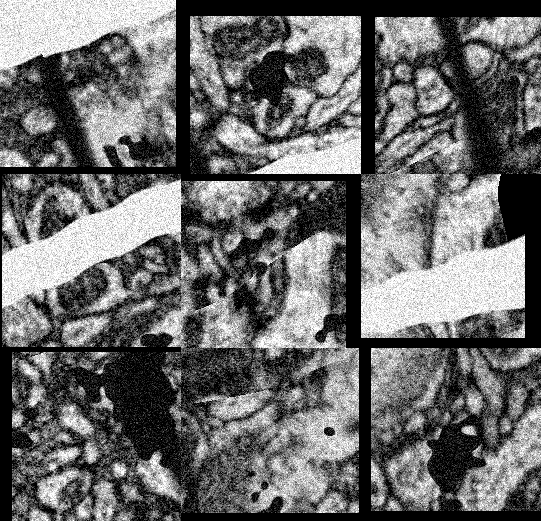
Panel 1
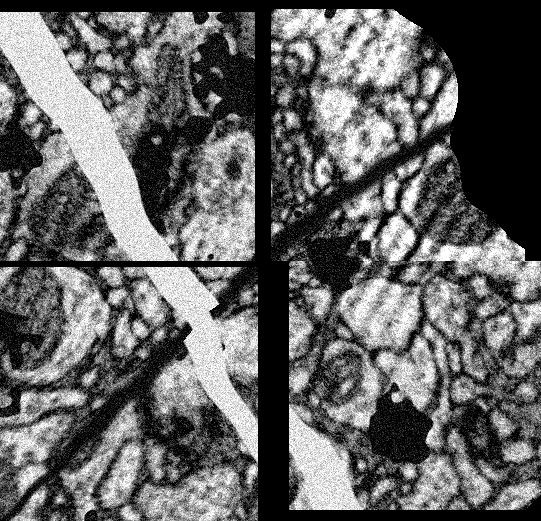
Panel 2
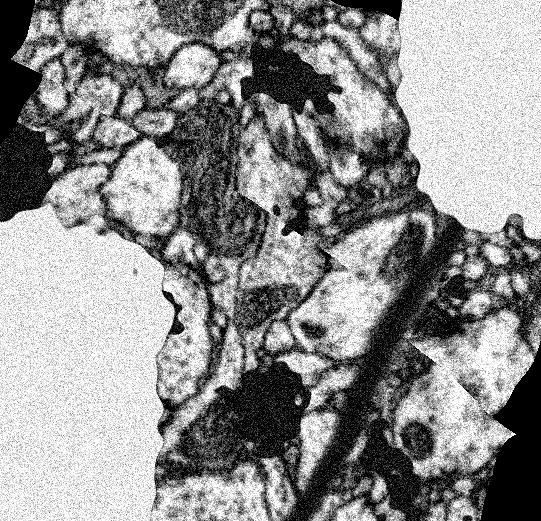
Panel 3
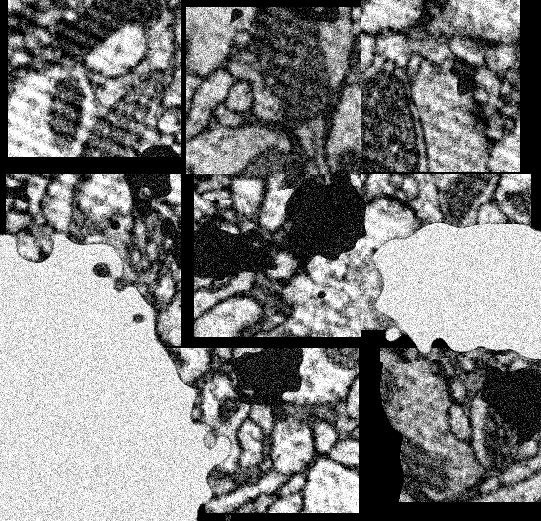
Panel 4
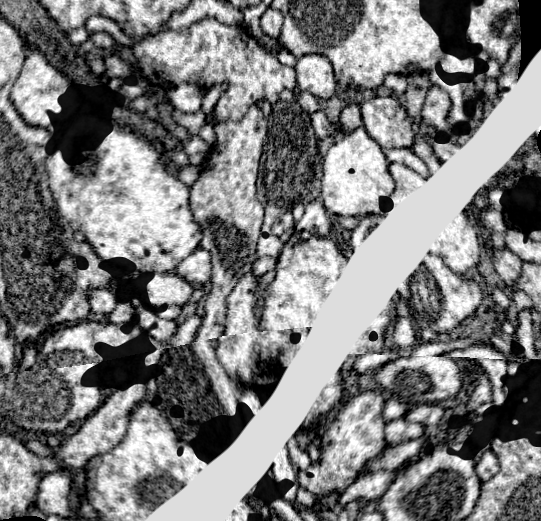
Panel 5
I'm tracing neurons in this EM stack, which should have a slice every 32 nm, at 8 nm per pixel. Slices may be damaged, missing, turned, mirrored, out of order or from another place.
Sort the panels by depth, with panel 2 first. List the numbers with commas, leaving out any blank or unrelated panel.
2, 5, 3, 4, 1

